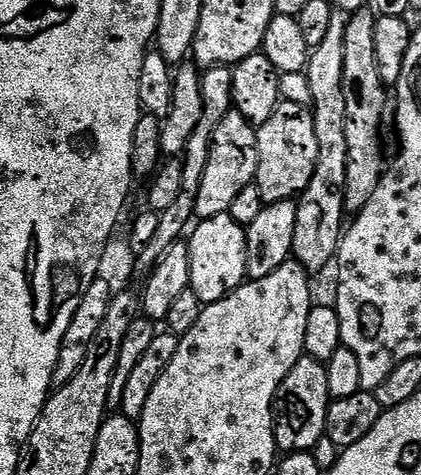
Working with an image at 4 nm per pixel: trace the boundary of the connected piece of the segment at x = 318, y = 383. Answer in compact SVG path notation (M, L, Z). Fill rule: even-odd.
M303 355L296 367L284 375L284 383L280 383L274 396L274 442L283 454L305 453L313 449L325 434L331 400L325 364Z

